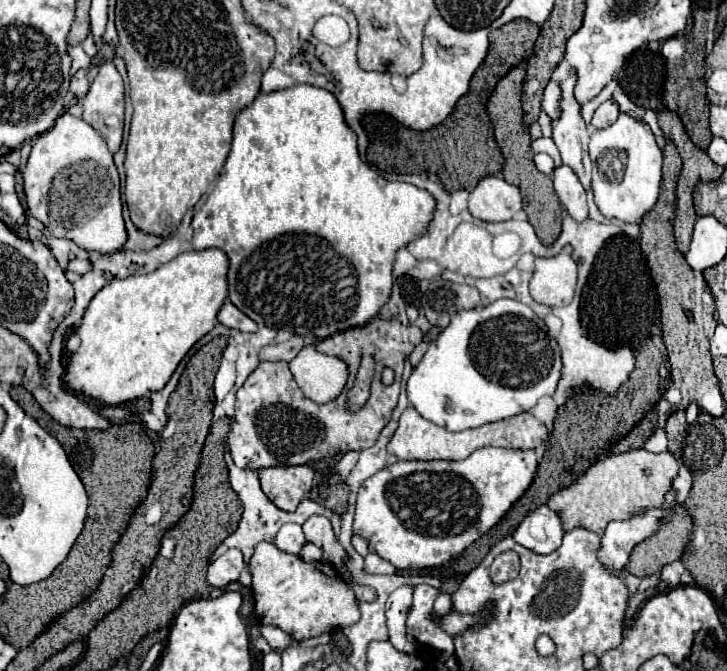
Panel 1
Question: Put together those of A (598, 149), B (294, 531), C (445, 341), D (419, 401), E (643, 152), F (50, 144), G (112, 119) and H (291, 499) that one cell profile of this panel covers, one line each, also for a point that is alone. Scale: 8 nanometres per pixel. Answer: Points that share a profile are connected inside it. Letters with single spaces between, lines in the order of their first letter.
A E
B
C D
F
G
H

